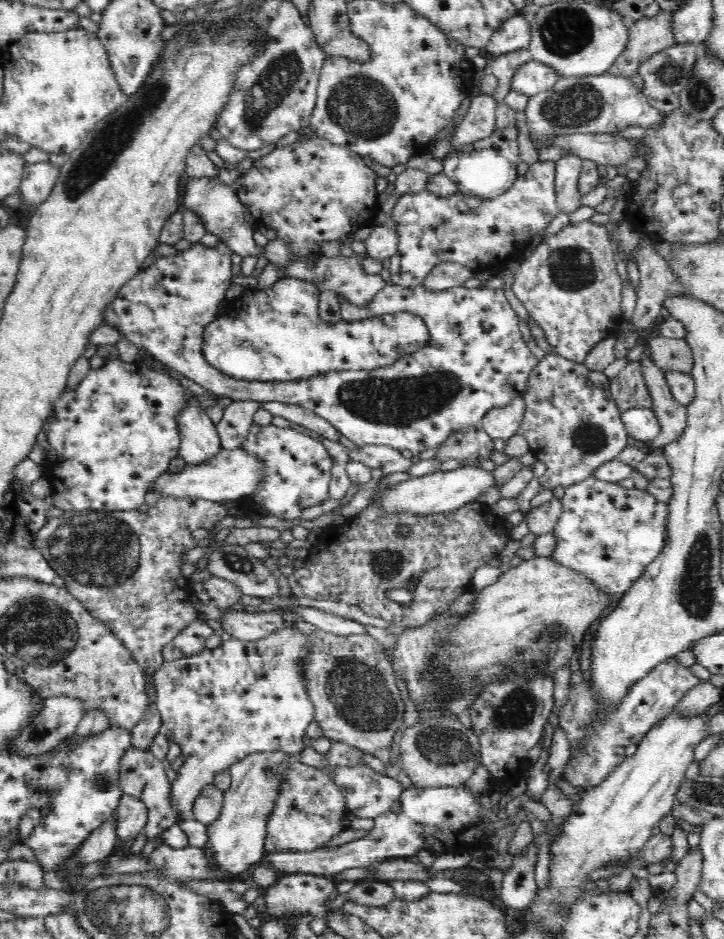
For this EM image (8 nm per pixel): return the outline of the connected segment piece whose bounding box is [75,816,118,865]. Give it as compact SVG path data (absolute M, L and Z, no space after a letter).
M112 816L101 828L93 830L75 853L75 860L81 860L82 864L88 865L110 856L118 840L114 824L116 821Z

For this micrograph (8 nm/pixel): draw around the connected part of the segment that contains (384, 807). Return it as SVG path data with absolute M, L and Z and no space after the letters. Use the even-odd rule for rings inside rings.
M368 765L336 768L336 783L344 795L349 812L360 819L375 821L392 811L393 803L404 792L396 780L382 775Z

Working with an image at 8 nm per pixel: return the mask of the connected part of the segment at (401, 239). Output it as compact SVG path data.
M550 161L533 163L525 174L516 178L511 187L494 198L473 197L459 190L449 197L438 196L426 189L398 198L392 210L393 219L399 224L395 228L398 248L391 256L391 265L388 269L392 282L404 288L421 285L426 275L440 262L457 262L468 270L492 271L497 274L506 269L508 262L521 260L523 251L532 245L534 236L546 230L548 224L560 212L556 201L555 166L556 162Z

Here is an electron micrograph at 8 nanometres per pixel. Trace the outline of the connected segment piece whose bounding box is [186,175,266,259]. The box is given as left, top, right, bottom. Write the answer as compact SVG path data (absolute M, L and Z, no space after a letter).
M218 175L213 177L203 176L202 180L194 180L188 190L186 190L186 206L193 210L206 230L216 234L219 240L230 246L232 252L240 254L242 257L253 257L256 259L266 256L266 247L256 244L252 237L255 225L248 223L242 215L242 203L239 196L236 196L233 188L228 188L228 184L221 181Z

